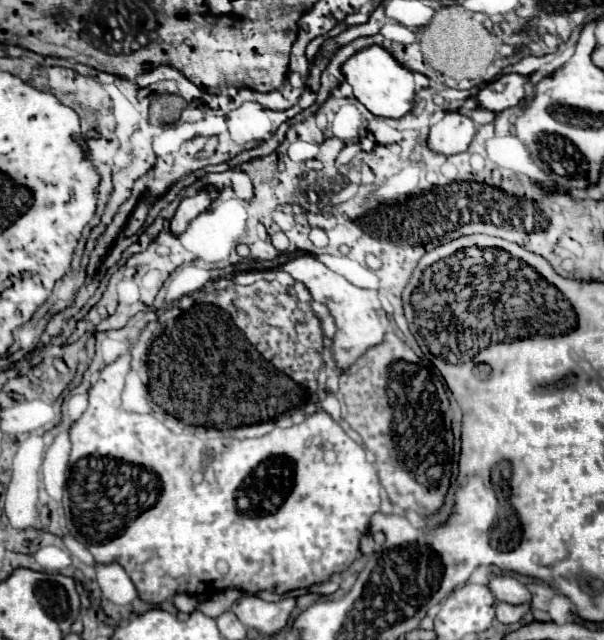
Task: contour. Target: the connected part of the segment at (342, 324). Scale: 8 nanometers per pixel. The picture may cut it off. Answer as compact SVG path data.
M310 253L298 255L276 269L290 273L296 281L304 283L306 289L310 291L312 299L328 307L328 311L334 319L334 325L336 325L336 333L332 337L332 359L334 359L338 371L346 371L368 347L374 347L382 341L390 323L388 323L386 311L382 309L382 305L378 301L376 291L352 285L342 275L330 271L324 263L320 263Z

